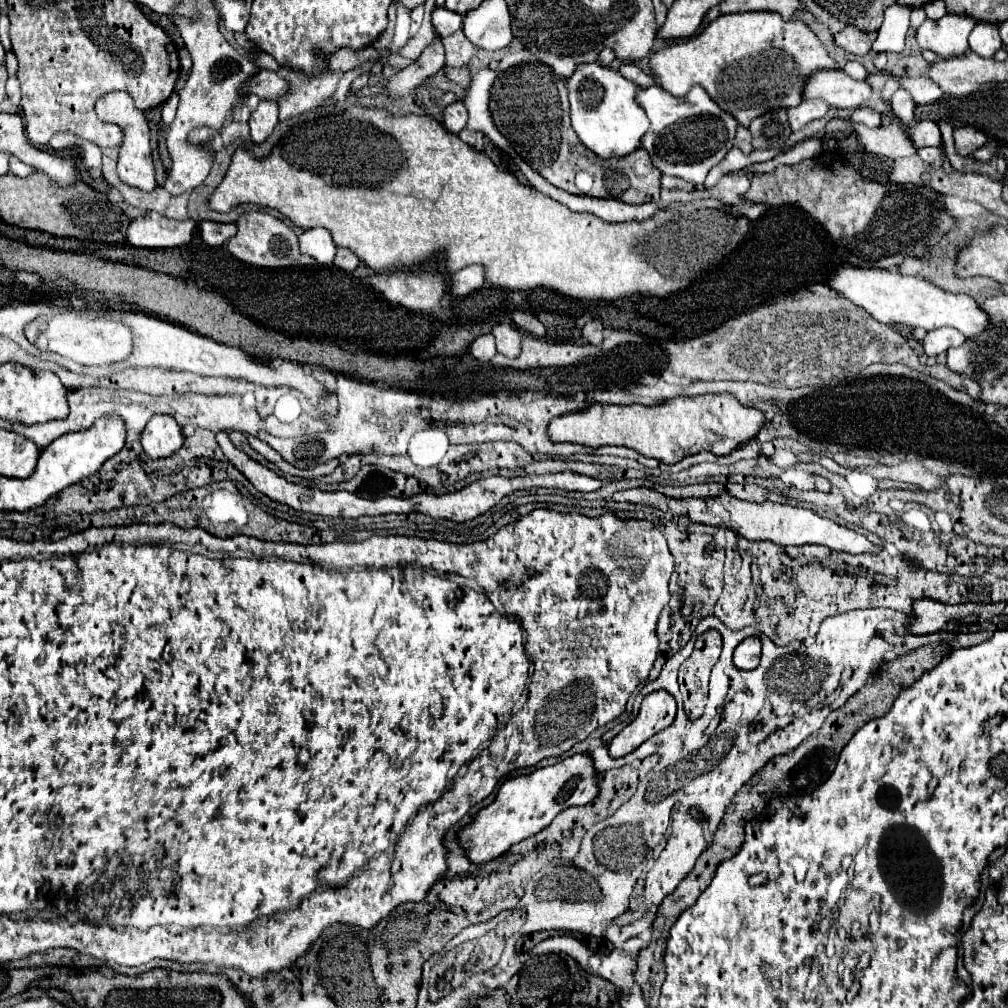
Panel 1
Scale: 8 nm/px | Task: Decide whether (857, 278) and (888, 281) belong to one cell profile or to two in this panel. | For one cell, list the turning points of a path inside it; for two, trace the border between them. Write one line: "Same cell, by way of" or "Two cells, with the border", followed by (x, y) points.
Same cell, by way of (873, 281)

